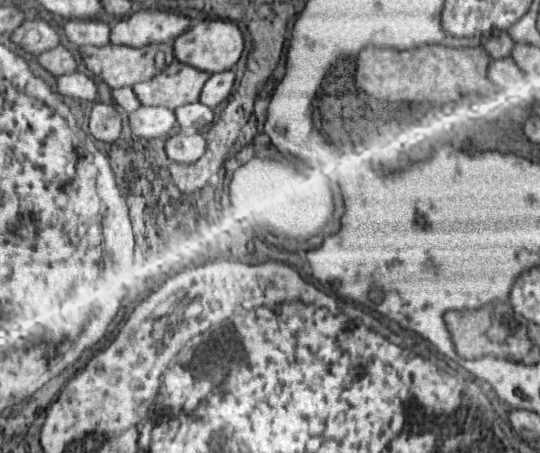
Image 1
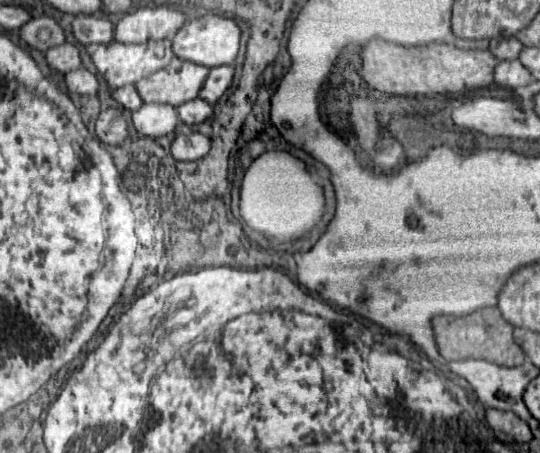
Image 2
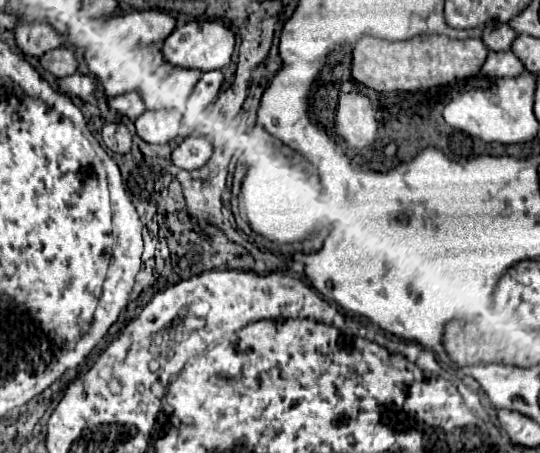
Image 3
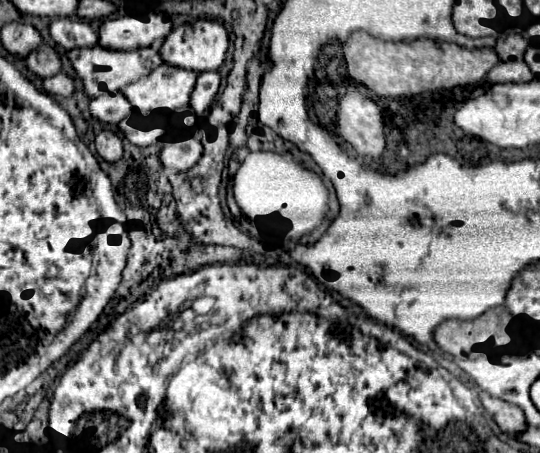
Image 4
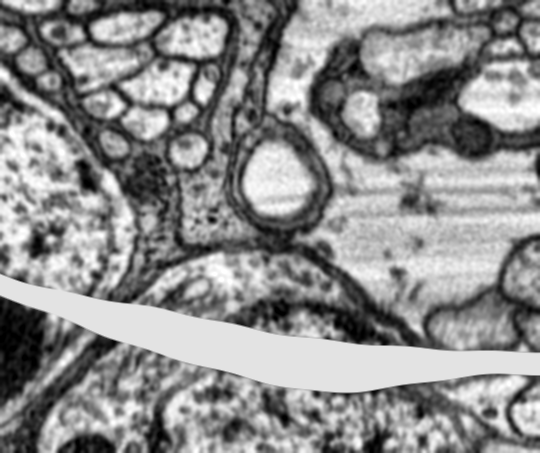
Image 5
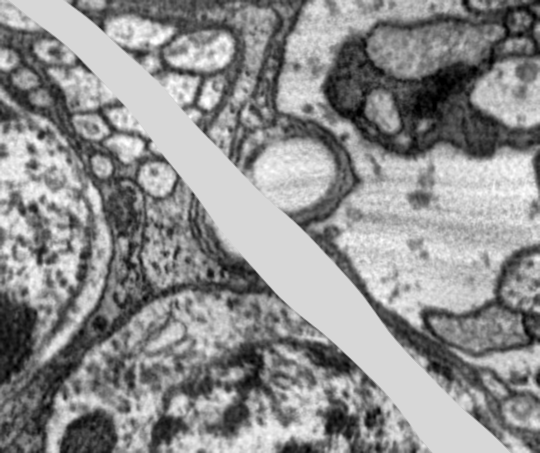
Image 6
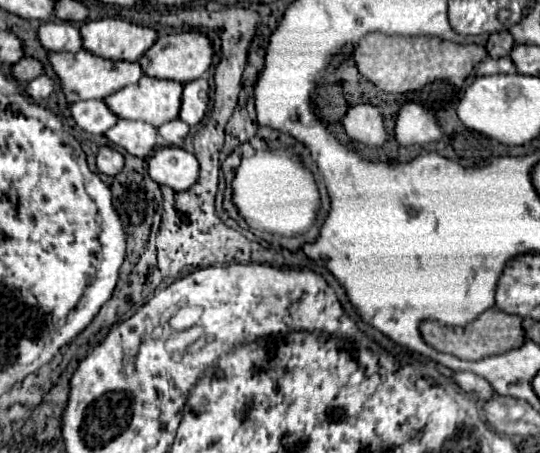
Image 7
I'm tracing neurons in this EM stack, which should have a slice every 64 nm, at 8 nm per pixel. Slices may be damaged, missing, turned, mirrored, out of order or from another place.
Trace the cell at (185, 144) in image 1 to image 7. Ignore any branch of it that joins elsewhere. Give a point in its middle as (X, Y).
(174, 169)

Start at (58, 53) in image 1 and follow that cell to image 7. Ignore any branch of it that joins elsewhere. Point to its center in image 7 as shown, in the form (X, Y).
(28, 70)

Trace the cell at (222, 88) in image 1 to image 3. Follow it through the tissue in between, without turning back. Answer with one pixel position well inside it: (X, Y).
(209, 86)

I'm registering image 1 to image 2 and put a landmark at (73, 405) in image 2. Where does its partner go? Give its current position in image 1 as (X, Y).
(76, 403)

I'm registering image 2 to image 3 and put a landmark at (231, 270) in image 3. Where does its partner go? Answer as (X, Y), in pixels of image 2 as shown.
(226, 267)

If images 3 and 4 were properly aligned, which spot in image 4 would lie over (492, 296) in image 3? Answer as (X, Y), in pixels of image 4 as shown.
(506, 296)

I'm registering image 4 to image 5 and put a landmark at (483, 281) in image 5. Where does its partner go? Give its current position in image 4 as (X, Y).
(485, 301)

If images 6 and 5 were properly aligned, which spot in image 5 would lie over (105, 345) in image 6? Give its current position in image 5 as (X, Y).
(112, 355)

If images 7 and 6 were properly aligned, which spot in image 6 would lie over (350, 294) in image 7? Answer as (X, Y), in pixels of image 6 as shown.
(350, 264)

